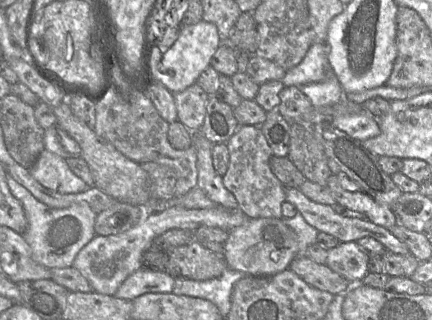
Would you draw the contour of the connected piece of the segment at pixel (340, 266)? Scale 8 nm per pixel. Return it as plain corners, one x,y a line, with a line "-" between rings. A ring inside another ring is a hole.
357,242
340,243
328,250
326,265
345,278
351,285
361,283
368,273
369,255
359,247

